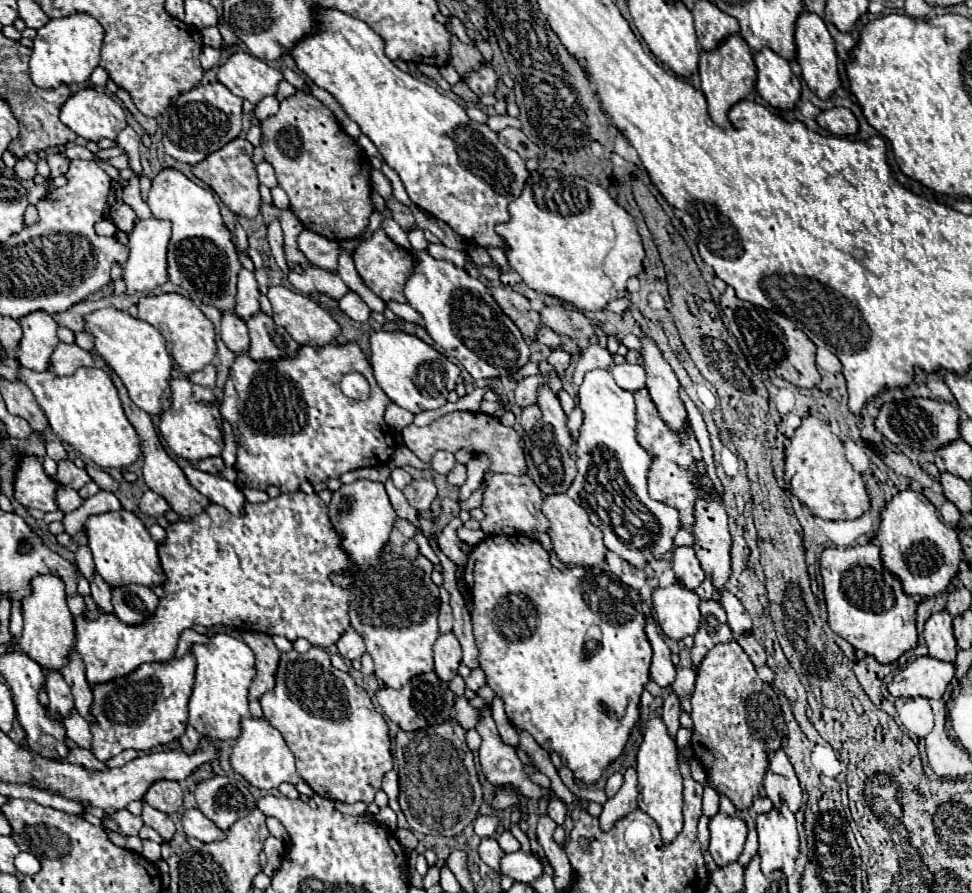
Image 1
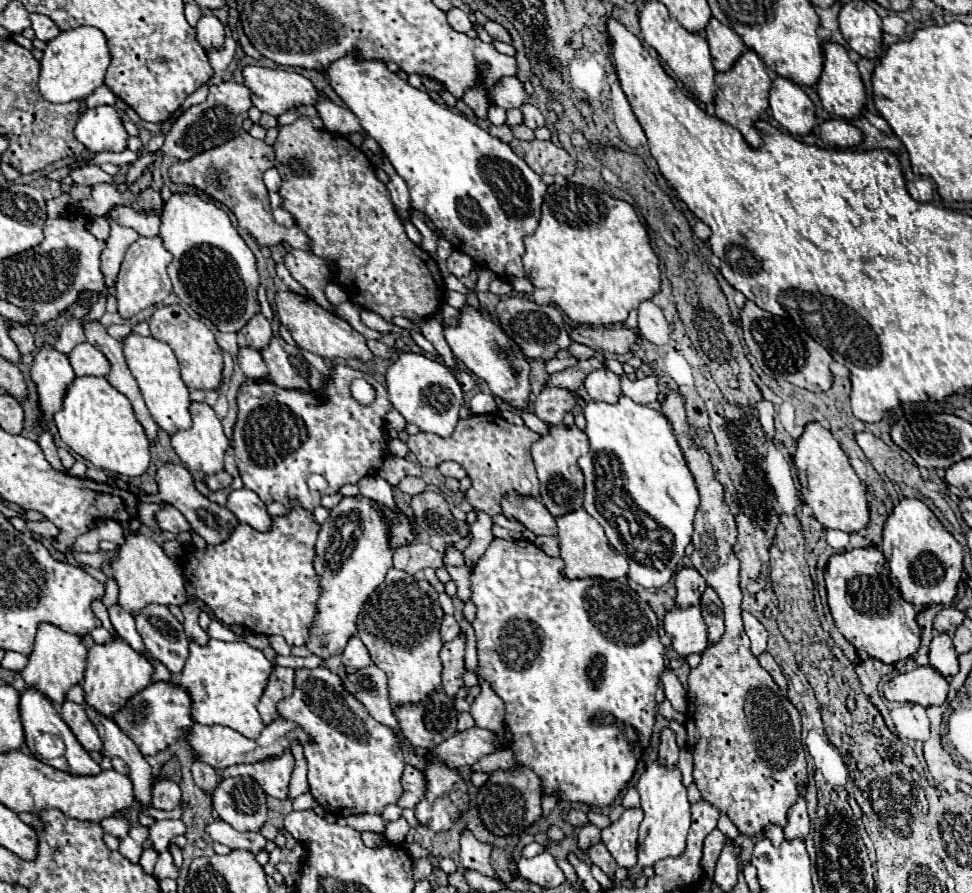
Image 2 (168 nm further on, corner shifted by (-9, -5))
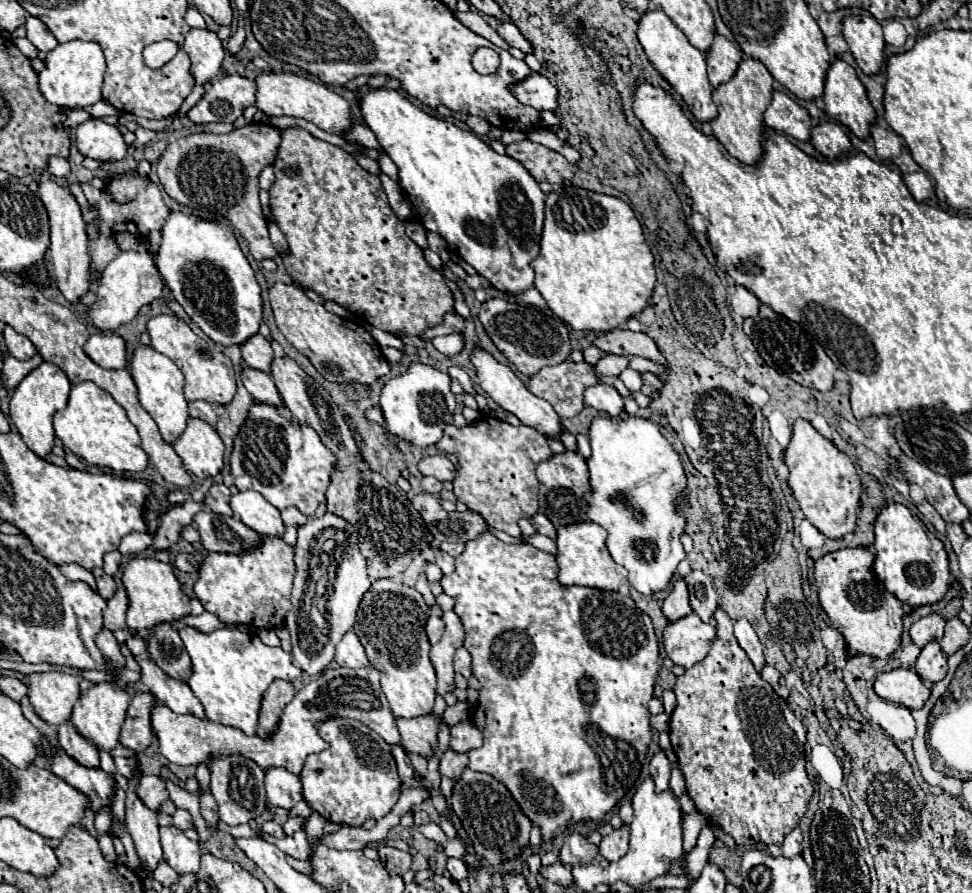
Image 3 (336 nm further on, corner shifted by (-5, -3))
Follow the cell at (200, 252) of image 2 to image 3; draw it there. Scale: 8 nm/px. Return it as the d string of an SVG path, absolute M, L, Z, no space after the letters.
M170 211L162 227L156 265L174 299L214 343L240 345L258 331L262 321L260 285L228 225Z

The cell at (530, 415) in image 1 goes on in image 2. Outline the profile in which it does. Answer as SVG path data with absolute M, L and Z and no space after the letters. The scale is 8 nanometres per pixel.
M544 385L542 391L538 393L538 397L534 399L532 409L534 409L536 417L540 417L544 423L558 425L564 419L564 415L574 409L576 401L578 401L578 397L570 389Z

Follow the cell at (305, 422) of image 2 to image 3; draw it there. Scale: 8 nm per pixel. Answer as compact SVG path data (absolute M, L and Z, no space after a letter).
M258 401L252 403L230 455L232 477L240 491L252 487L276 509L282 511L286 507L296 507L310 519L324 501L334 463L336 455L324 447L320 435L316 435L312 427L292 423L292 413L284 405L272 407Z

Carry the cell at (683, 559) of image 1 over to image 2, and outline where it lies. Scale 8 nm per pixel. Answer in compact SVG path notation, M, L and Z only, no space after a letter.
M680 569L676 573L676 605L680 609L692 607L700 603L700 593L704 593L706 589L706 581L704 577L700 577L700 573L696 569Z

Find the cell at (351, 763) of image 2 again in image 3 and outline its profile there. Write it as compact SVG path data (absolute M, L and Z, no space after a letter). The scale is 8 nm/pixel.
M328 719L320 727L320 737L330 745L318 755L310 755L300 773L304 799L324 819L338 825L362 825L366 819L380 819L392 811L400 799L400 777L390 745L370 727L356 721L356 729Z

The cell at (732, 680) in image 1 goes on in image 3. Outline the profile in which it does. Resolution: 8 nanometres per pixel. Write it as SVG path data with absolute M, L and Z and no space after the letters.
M718 609L714 617L716 639L708 655L694 667L686 669L676 681L674 693L678 705L670 717L670 741L682 767L688 795L710 823L720 825L738 845L754 845L760 841L780 845L784 835L790 833L806 813L808 801L814 793L804 767L806 729L790 711L788 703L764 683L760 673L752 667L746 651L736 643L732 631L734 619L724 609Z

